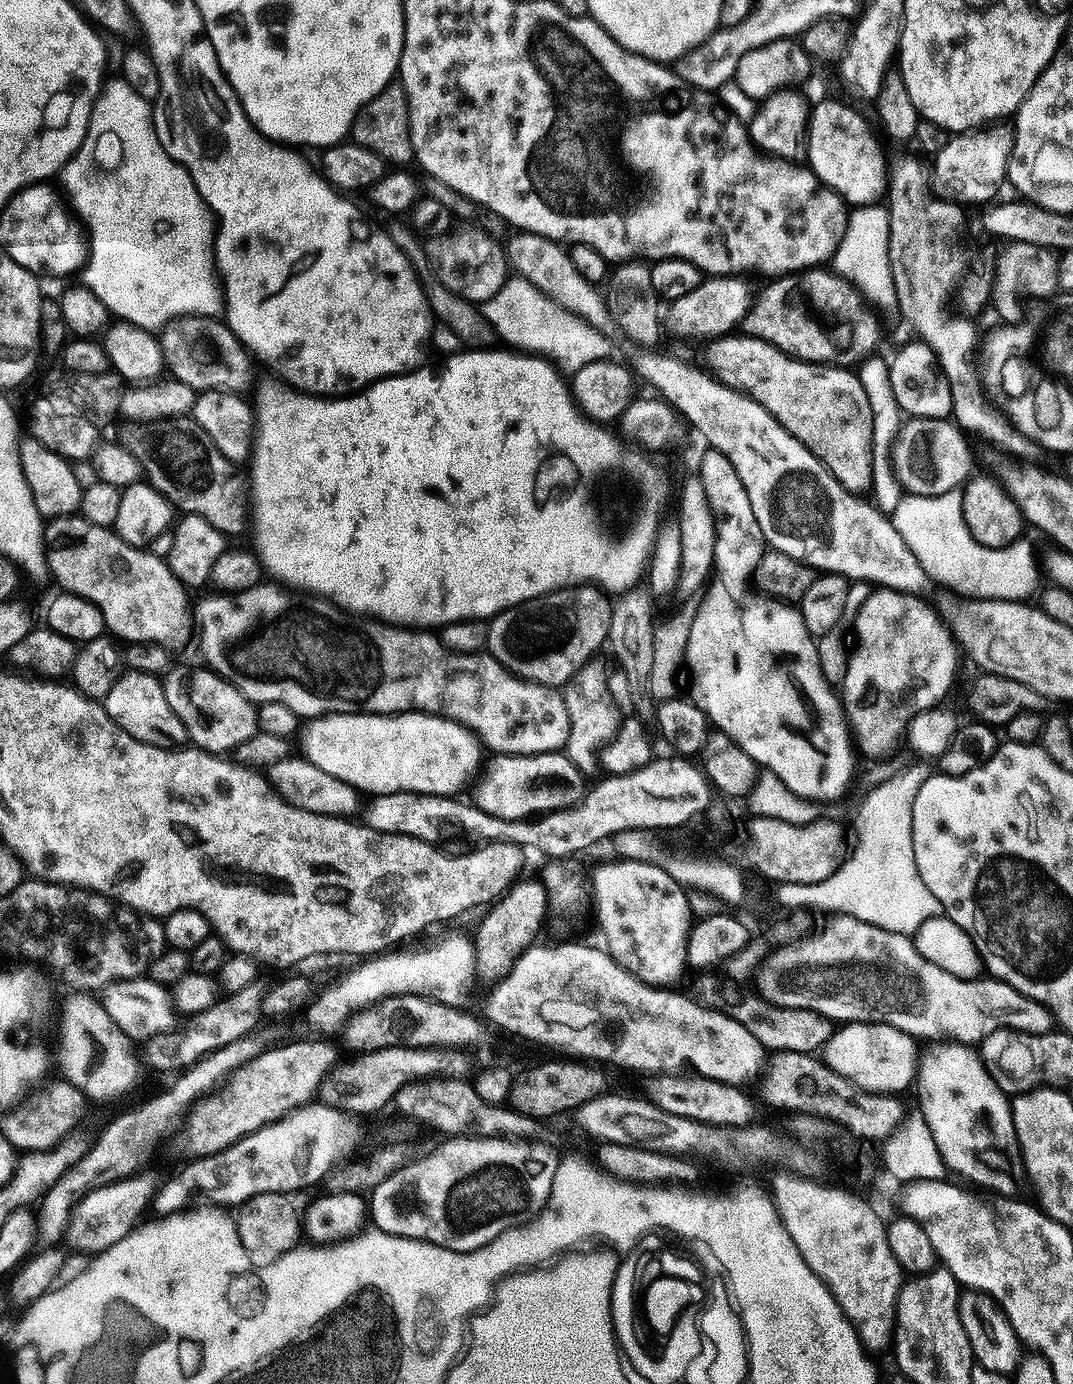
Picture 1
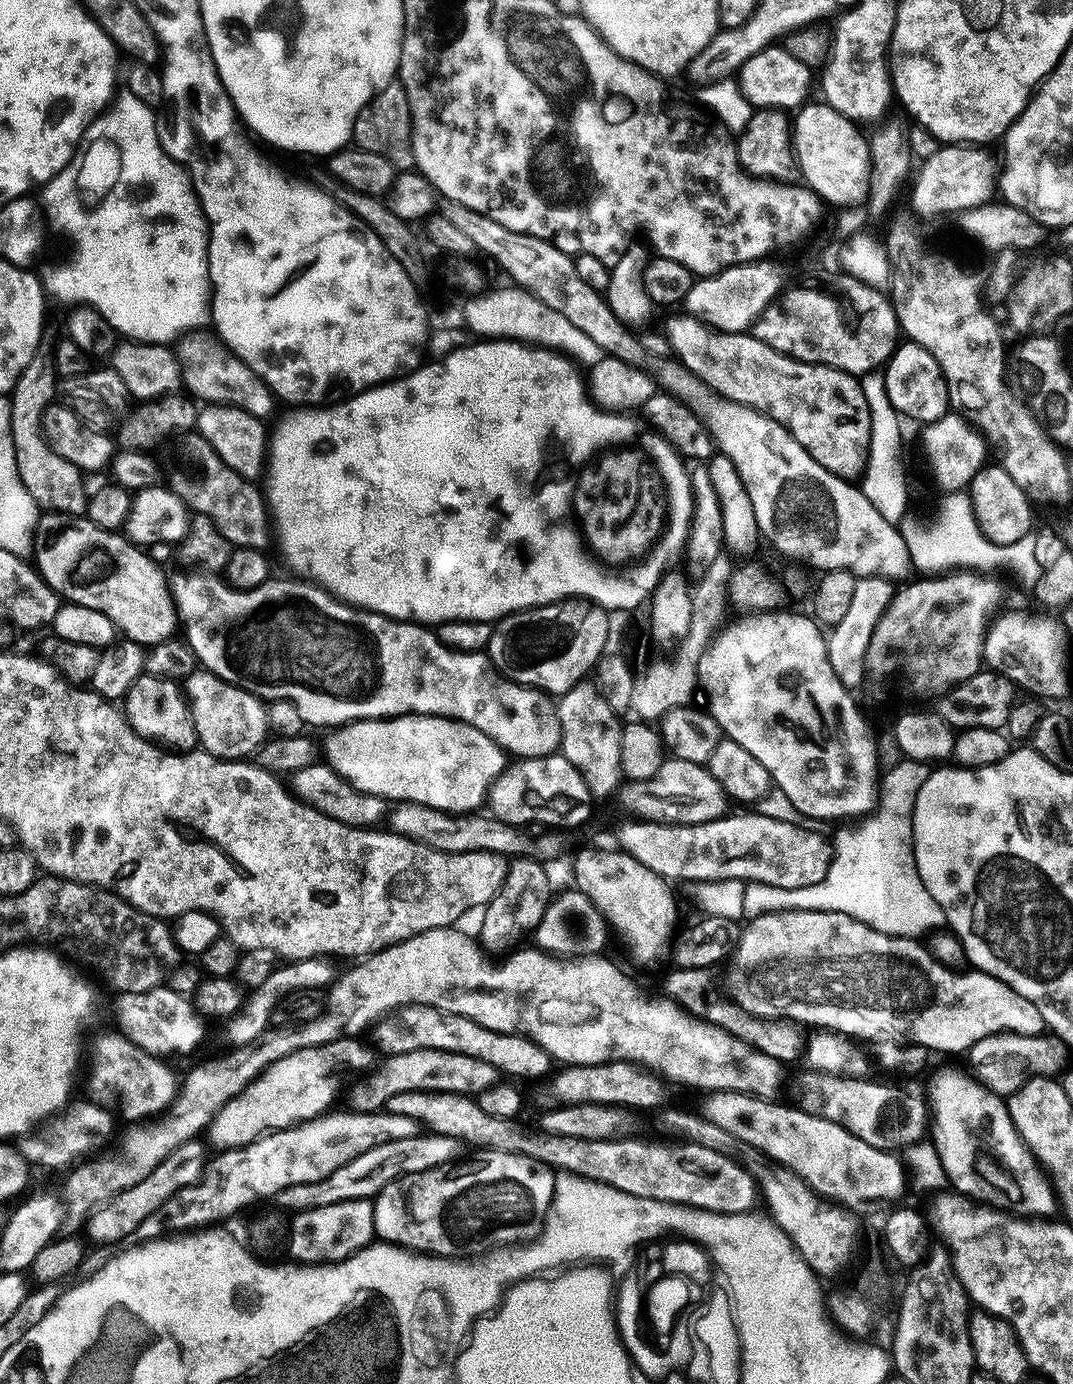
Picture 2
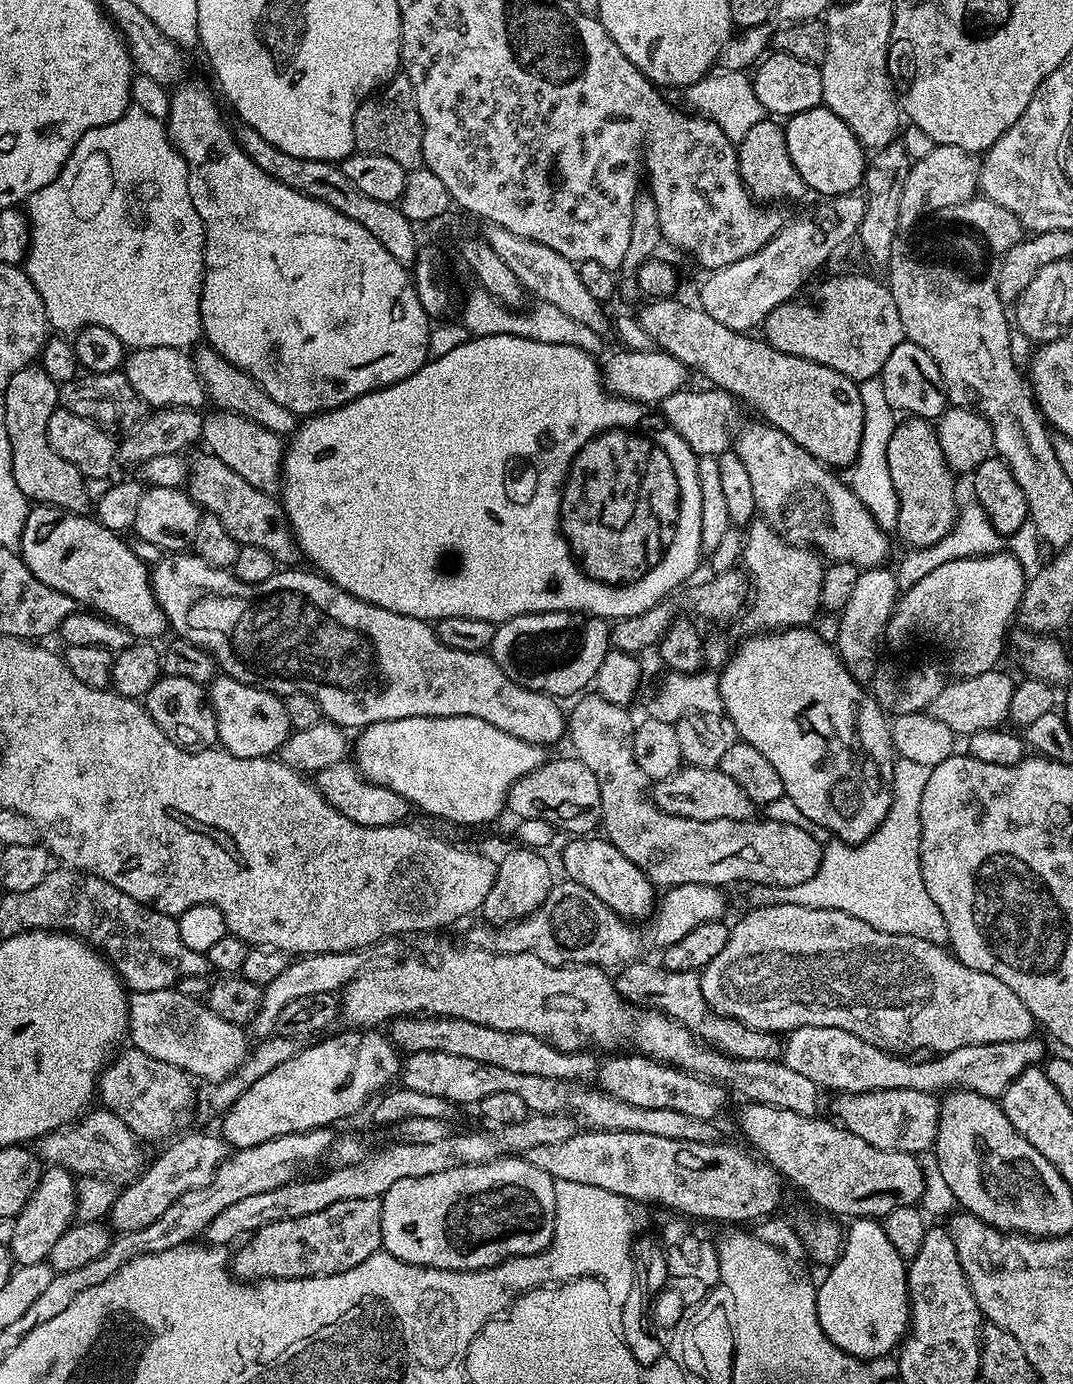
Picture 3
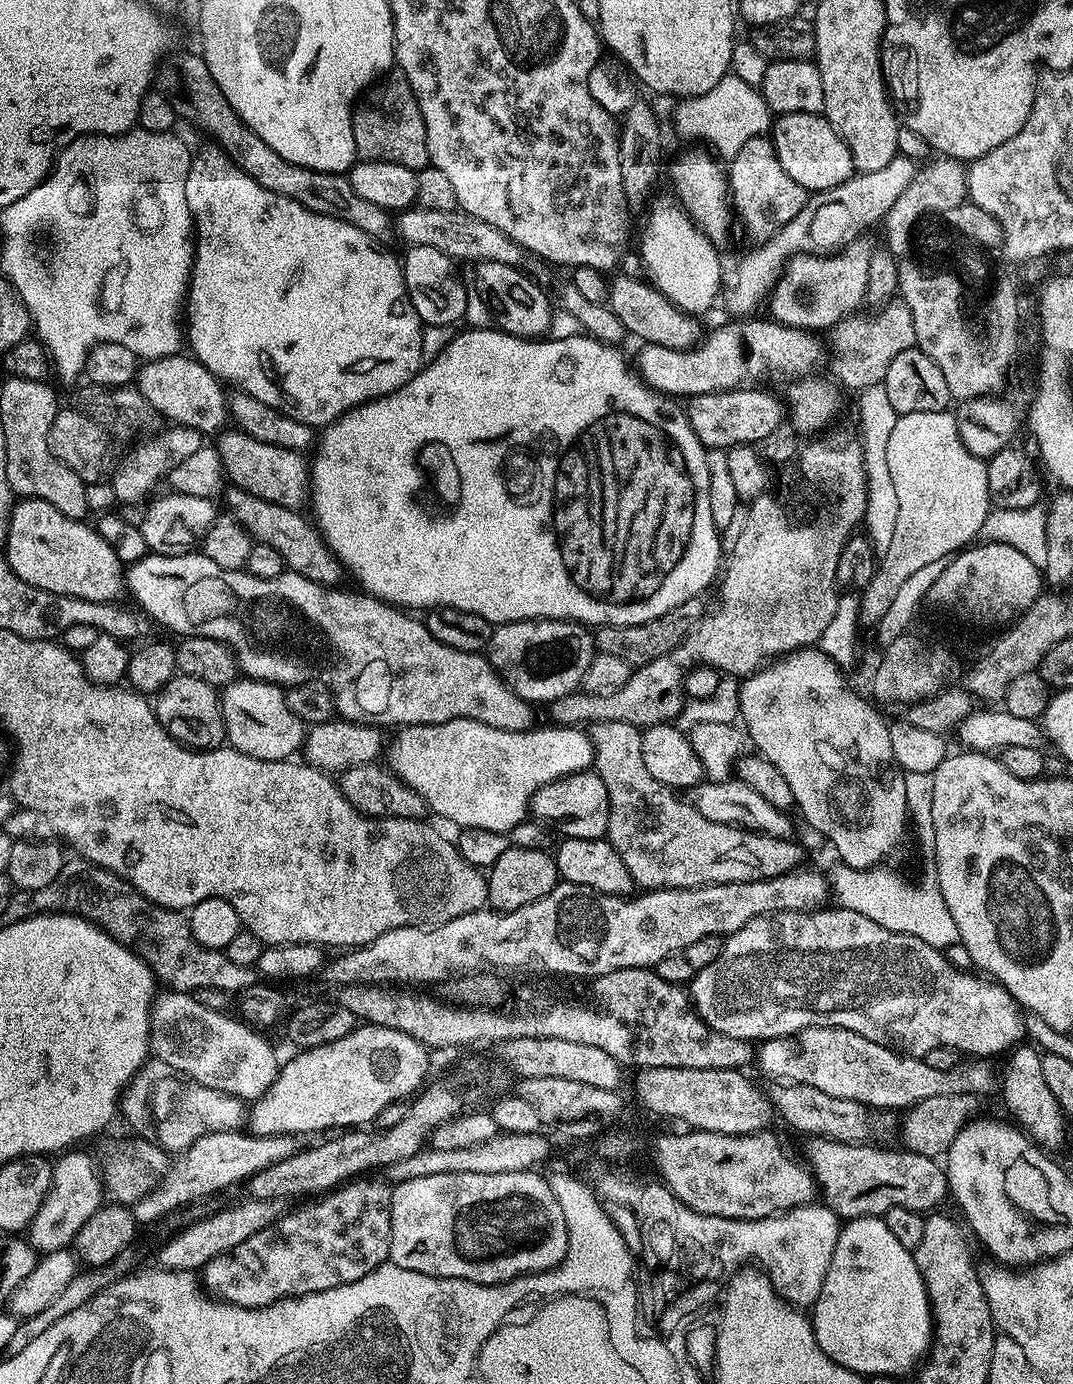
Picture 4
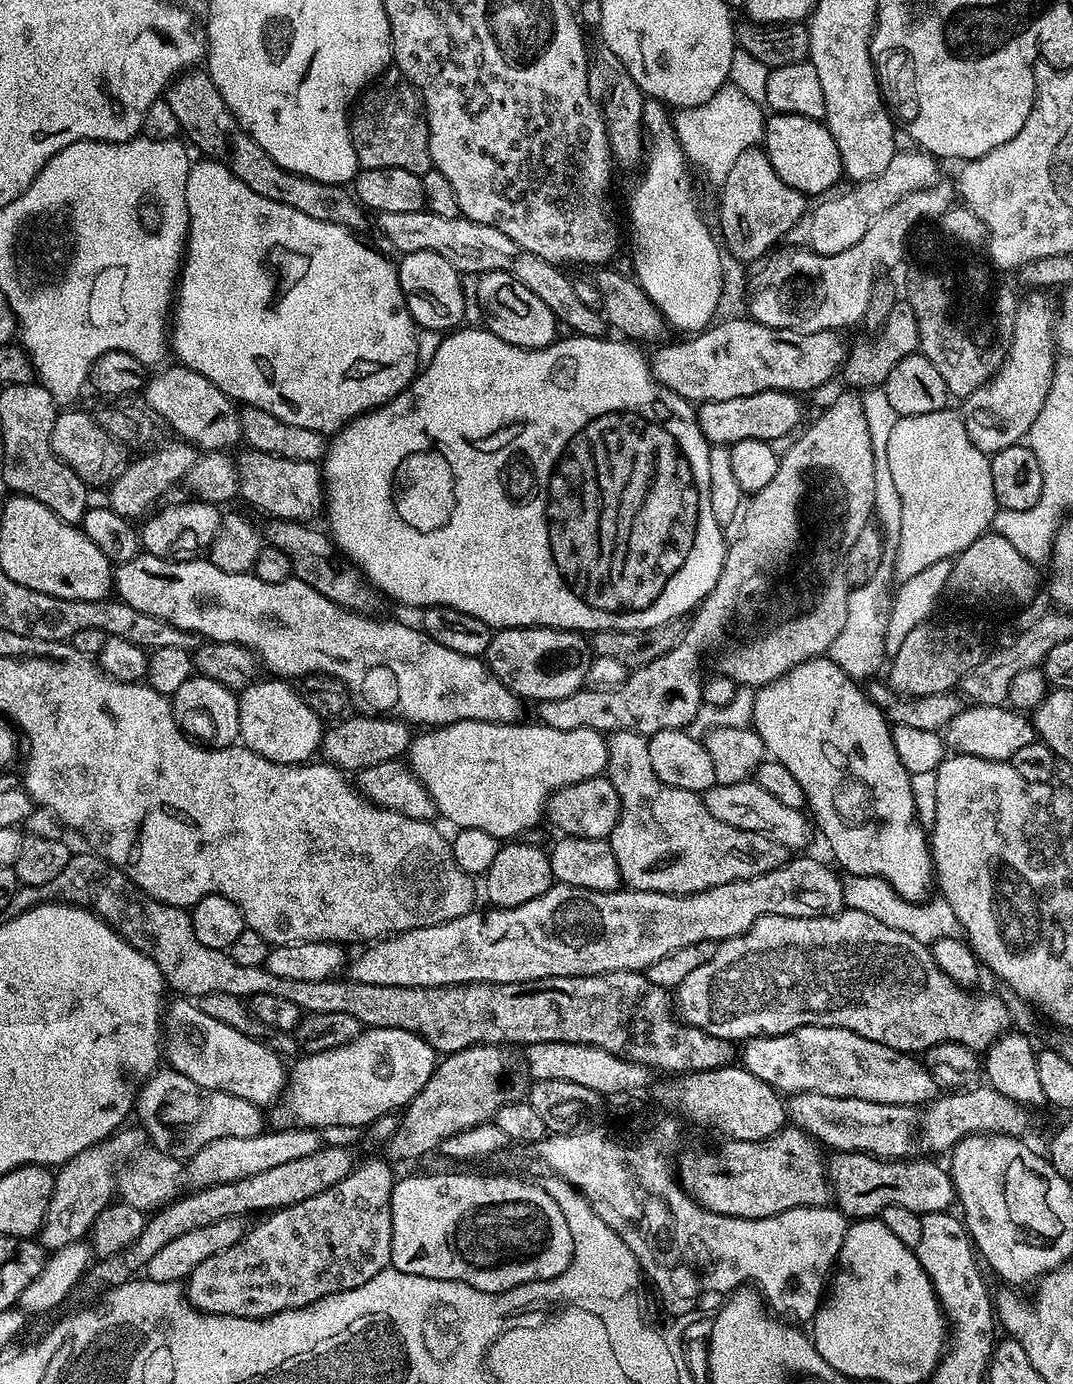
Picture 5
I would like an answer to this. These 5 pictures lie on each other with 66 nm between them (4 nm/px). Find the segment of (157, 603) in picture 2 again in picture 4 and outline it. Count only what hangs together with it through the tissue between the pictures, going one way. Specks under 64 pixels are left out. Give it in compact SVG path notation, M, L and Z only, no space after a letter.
M21 499L10 513L6 543L8 543L8 549L6 549L8 564L18 574L18 578L22 578L22 582L30 586L38 586L42 590L59 596L73 596L94 602L115 601L116 595L120 591L125 591L125 565L121 563L118 554L108 544L106 538L100 536L92 524L88 525L84 520L66 518L66 514L54 510L50 502Z

